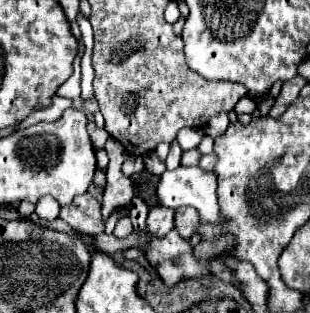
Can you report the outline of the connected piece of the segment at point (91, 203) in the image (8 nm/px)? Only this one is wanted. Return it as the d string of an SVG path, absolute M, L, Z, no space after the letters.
M89 192L75 198L75 202L69 206L63 206L59 218L65 220L71 228L87 234L101 234L105 230L105 222L101 218L101 202Z

